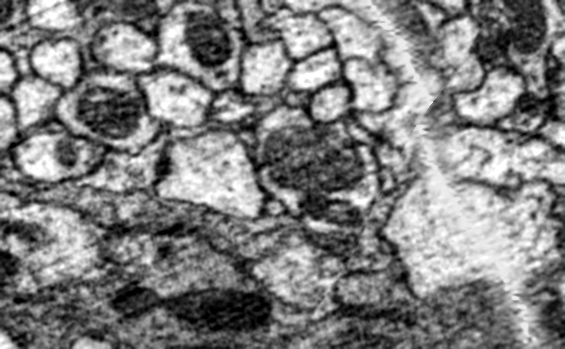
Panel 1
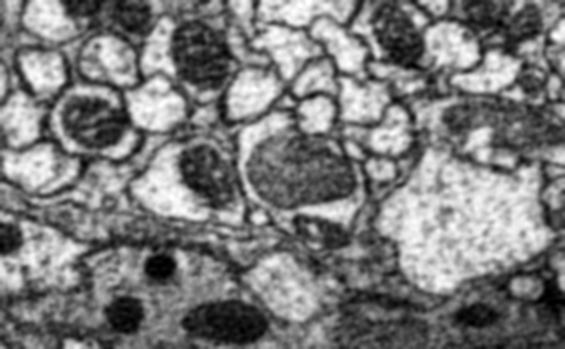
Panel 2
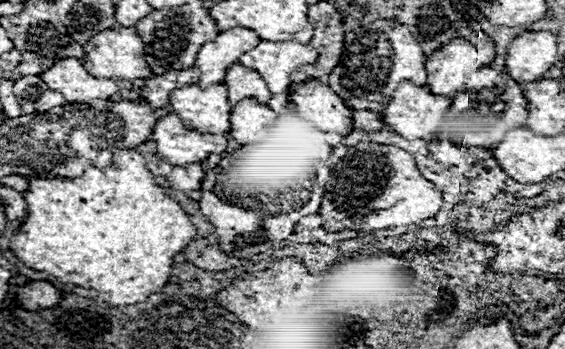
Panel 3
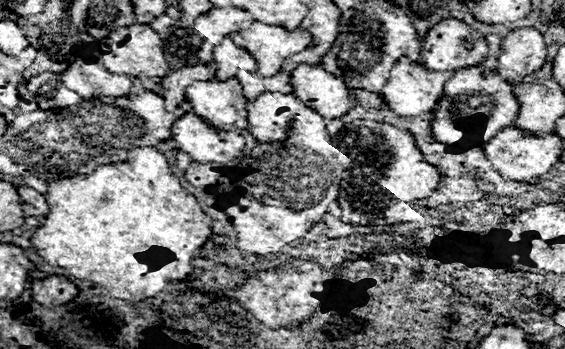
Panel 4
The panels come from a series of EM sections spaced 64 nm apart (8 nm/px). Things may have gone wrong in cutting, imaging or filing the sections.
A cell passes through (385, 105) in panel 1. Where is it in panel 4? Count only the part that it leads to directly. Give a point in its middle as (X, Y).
(221, 105)

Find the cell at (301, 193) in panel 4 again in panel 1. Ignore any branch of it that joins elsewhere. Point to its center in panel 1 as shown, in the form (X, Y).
(325, 180)

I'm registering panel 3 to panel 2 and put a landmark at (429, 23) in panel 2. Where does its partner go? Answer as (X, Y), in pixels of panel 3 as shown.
(133, 33)

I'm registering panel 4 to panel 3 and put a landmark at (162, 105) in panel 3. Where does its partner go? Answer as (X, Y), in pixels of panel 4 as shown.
(176, 104)

